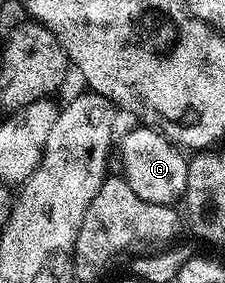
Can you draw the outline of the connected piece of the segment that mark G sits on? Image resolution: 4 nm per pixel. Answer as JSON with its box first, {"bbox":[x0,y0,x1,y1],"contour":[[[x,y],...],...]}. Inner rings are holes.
{"bbox":[118,125,188,204],"contour":[[[136,125],[133,131],[122,135],[118,139],[120,167],[124,170],[121,171],[122,177],[128,182],[130,189],[134,189],[134,193],[138,193],[142,201],[175,204],[186,189],[188,159],[185,152],[170,142],[163,131],[151,125]]]}

